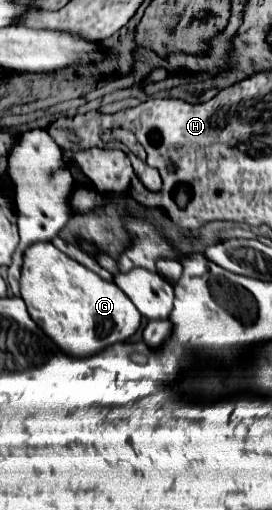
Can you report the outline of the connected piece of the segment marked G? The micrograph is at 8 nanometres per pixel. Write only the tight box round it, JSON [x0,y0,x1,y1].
[20,243,142,357]

